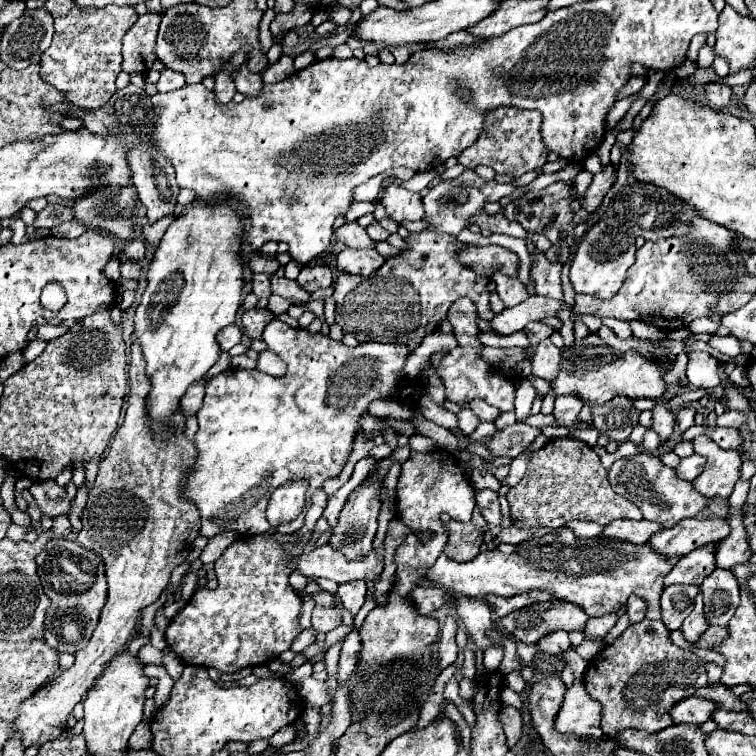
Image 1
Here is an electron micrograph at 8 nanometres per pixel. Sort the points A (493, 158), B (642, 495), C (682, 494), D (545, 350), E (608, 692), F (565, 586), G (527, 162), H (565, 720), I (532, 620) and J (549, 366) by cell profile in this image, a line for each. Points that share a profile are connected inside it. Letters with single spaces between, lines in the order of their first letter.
A G
B C
D J
E
F
H
I

